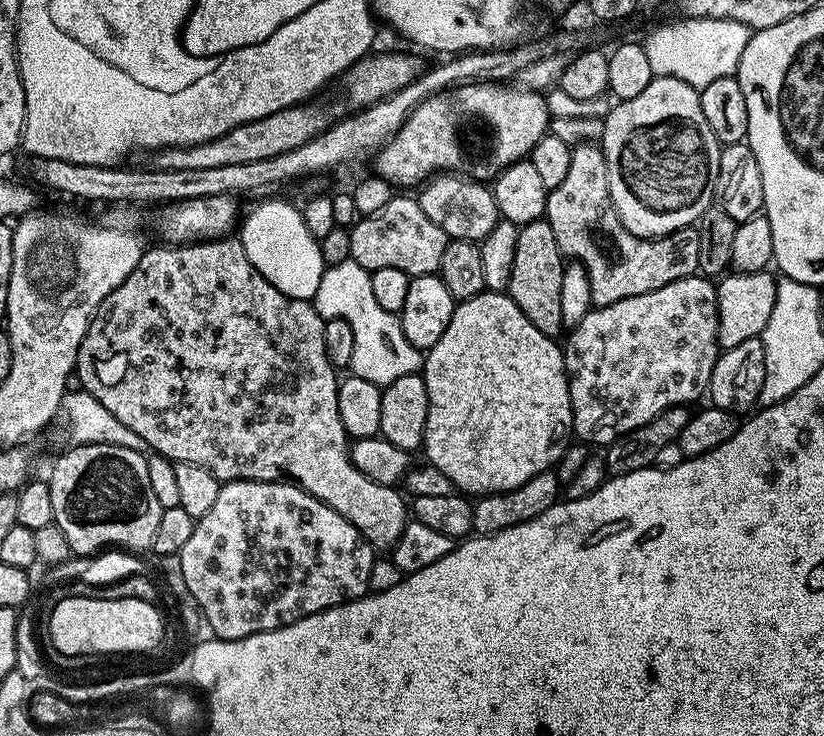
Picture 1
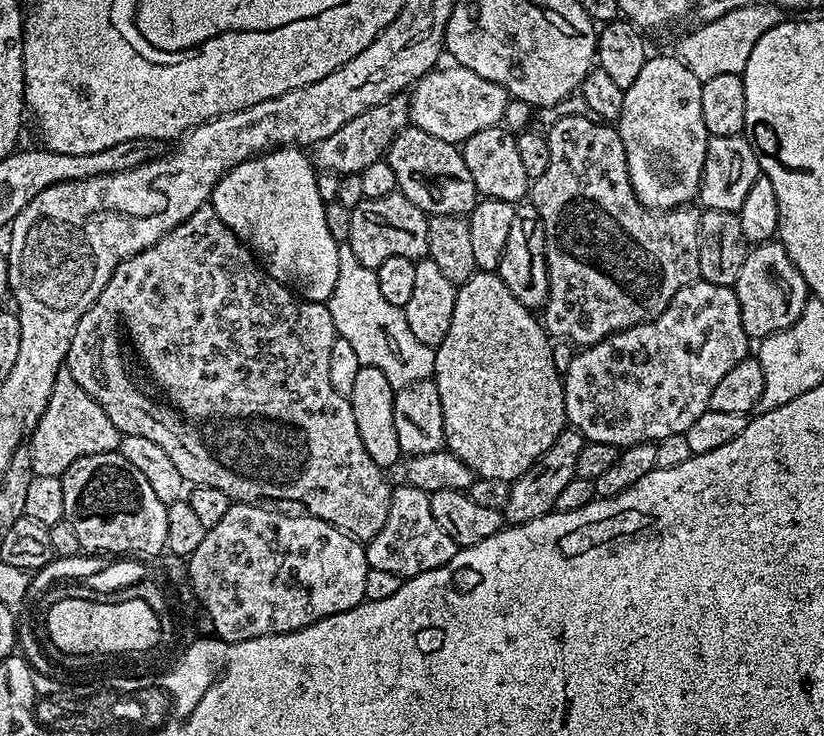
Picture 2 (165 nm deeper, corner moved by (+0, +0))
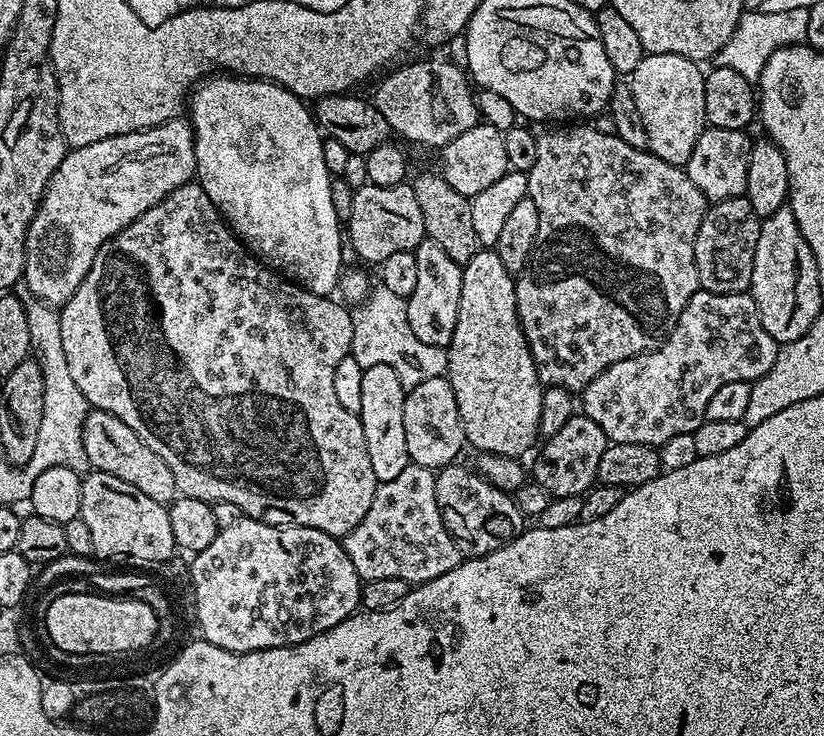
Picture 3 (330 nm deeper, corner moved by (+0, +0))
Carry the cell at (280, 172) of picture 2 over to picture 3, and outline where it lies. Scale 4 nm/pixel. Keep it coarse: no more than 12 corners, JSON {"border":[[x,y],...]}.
{"border":[[273,80],[190,92],[195,179],[307,292],[345,267],[313,109]]}

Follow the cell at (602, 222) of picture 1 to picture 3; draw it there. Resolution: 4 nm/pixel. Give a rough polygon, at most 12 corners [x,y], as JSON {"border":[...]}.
{"border":[[615,132],[537,135],[515,277],[540,382],[653,352],[709,200]]}

